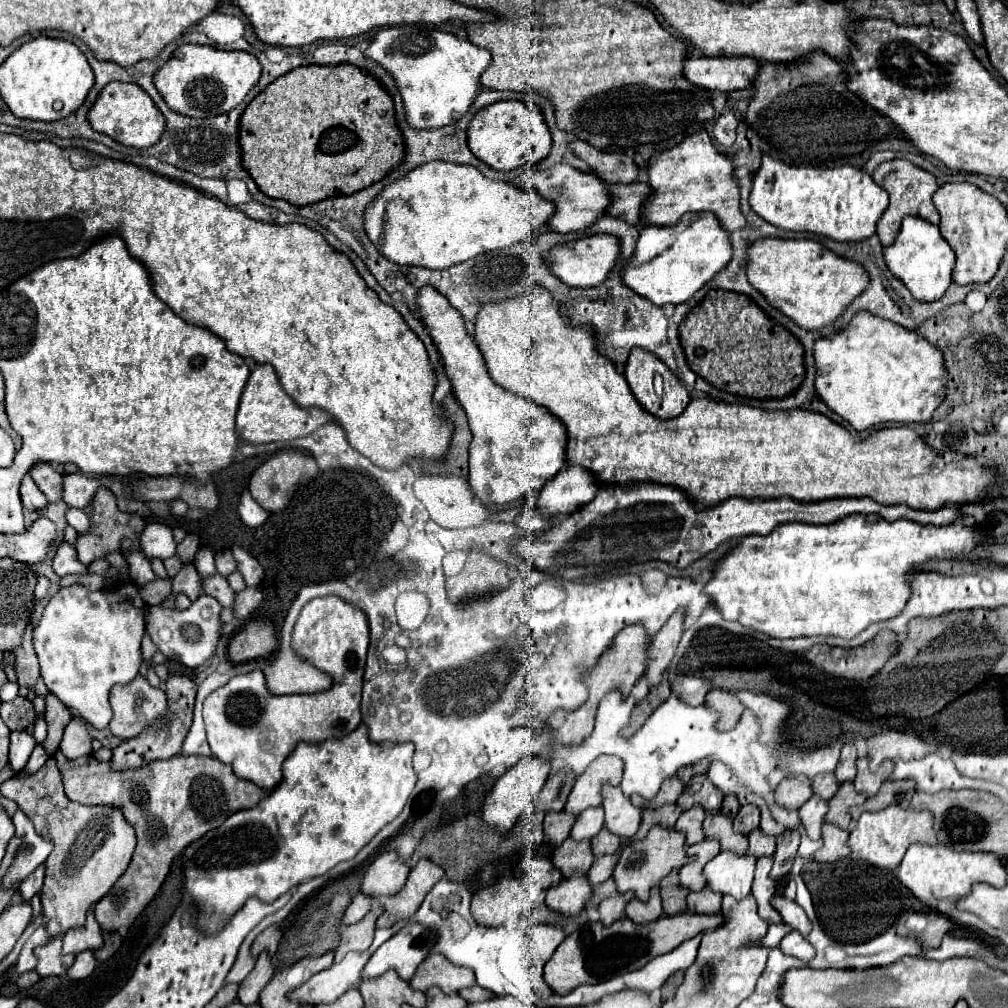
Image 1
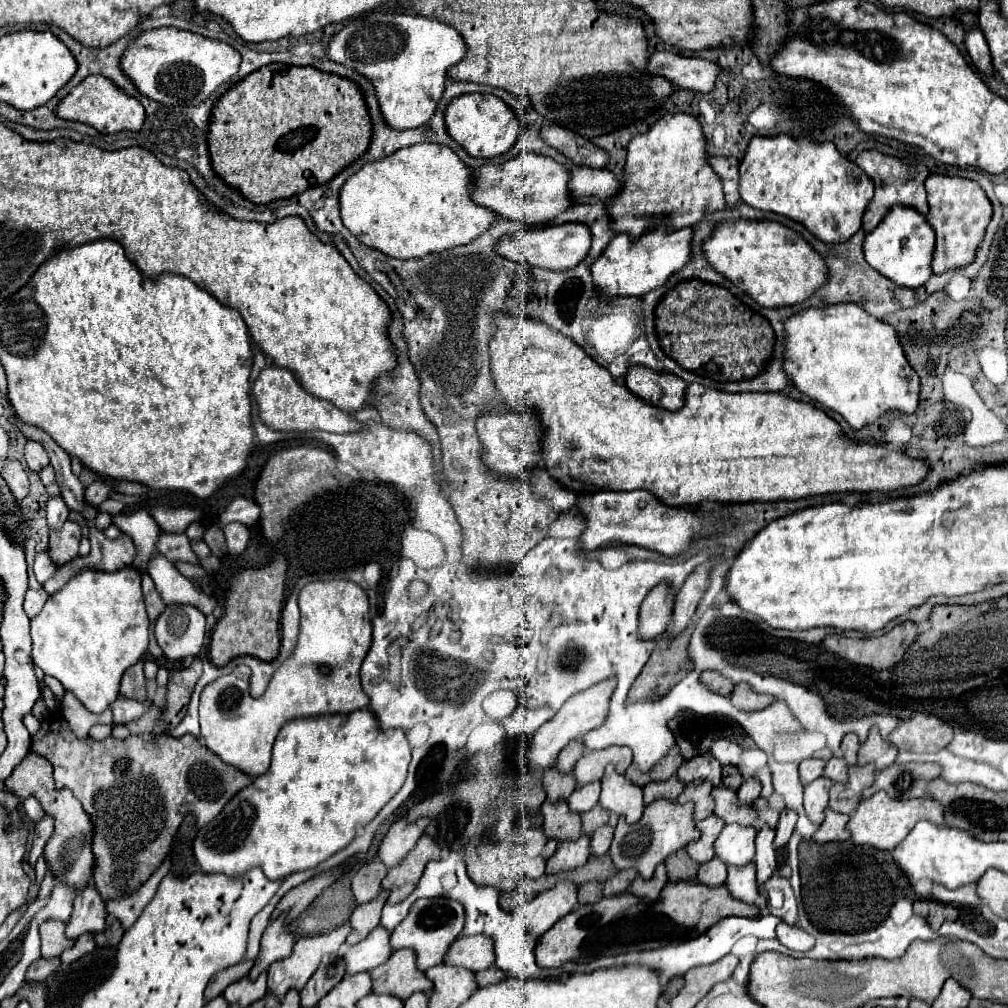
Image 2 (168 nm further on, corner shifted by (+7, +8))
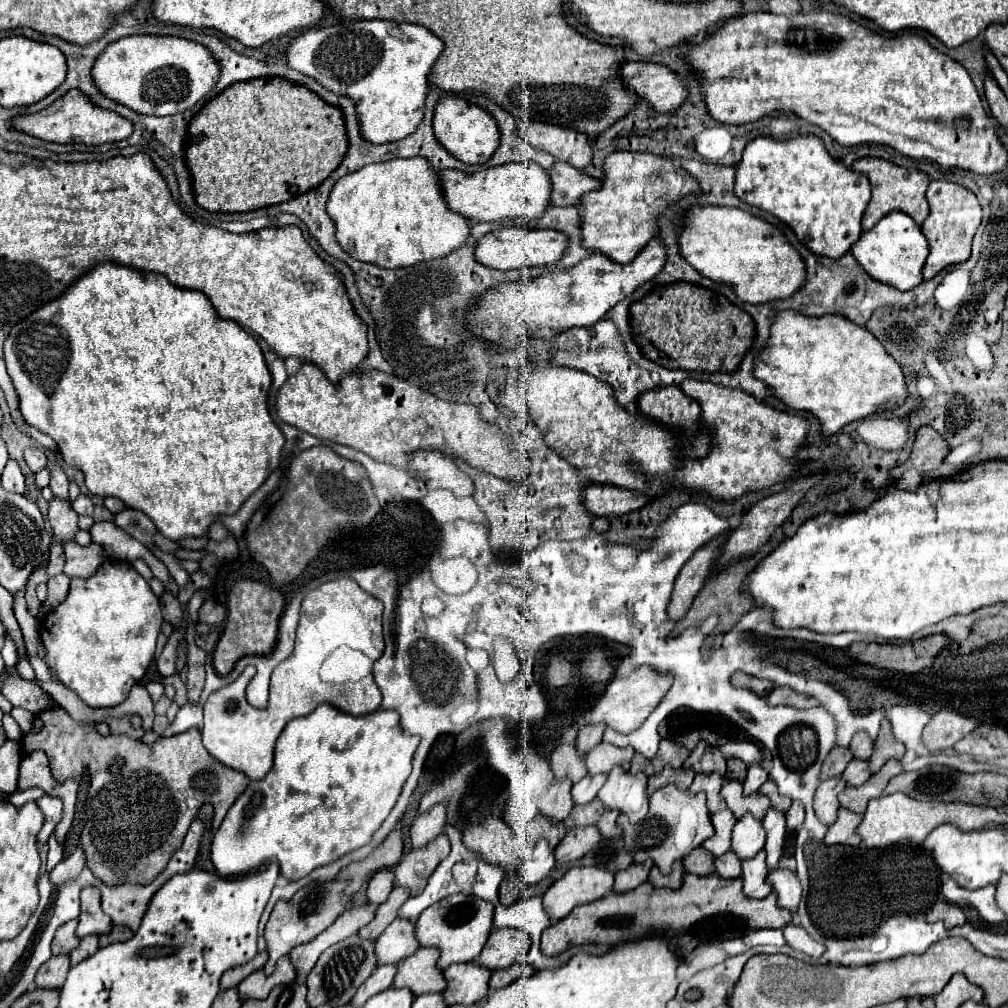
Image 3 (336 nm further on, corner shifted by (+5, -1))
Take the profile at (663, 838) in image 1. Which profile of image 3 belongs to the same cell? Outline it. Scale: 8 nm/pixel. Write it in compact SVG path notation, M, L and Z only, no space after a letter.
M666 784L650 796L650 812L644 822L630 824L628 816L620 814L618 824L624 830L626 850L632 850L634 862L642 864L646 858L652 858L664 874L670 874L676 860L684 858L690 850L698 848L706 838L714 834L710 812L706 808L706 794L692 794L690 790L676 788L676 784Z

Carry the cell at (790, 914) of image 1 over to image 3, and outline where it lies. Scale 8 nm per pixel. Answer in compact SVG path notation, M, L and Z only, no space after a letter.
M776 868L768 874L768 882L778 892L778 904L796 912L798 902L802 898L802 886L798 876L788 868Z

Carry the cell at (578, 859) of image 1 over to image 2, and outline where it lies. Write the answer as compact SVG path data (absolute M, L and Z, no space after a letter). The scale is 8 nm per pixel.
M564 801L558 803L542 803L542 817L544 817L544 833L548 839L558 843L578 841L582 837L582 823L580 815L572 813Z

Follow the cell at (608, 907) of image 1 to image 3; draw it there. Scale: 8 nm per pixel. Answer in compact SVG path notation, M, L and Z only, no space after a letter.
M648 860L644 864L632 864L626 870L618 870L616 880L614 880L614 892L628 892L628 890L640 886L642 882L648 880L650 868L652 868L652 860Z

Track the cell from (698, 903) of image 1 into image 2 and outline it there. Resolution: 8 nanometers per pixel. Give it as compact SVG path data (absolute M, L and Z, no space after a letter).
M714 857L712 861L700 865L696 873L696 881L702 881L702 885L712 885L712 887L722 885L726 881L726 865Z

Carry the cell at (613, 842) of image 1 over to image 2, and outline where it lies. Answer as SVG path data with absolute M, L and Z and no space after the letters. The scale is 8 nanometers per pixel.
M596 805L594 809L590 809L588 813L584 813L582 815L582 831L590 837L598 827L602 827L602 825L606 825L608 823L608 819L610 819L610 813L606 811L606 809L602 809L600 805Z

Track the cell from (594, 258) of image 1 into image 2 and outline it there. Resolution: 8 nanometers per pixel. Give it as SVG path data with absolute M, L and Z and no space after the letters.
M562 223L562 225L550 225L544 229L528 229L528 231L518 231L510 237L504 237L498 245L496 251L502 257L522 261L534 267L542 267L548 271L564 271L564 269L574 269L574 265L582 263L586 253L590 251L590 227L582 223Z

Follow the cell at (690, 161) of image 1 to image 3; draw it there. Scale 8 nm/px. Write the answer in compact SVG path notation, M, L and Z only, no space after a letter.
M612 152L604 160L604 178L600 190L580 200L582 246L608 256L614 262L628 264L656 236L658 214L678 198L698 192L698 182L670 158L648 152Z

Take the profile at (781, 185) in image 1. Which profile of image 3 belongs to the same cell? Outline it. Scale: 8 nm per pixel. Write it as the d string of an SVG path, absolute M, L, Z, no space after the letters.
M758 136L748 142L736 166L734 192L750 206L774 214L794 230L808 250L828 258L844 256L860 238L860 220L870 202L868 178L834 160L816 136L788 140Z

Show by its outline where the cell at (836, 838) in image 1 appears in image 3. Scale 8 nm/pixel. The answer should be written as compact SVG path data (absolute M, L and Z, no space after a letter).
M848 808L838 810L838 820L828 828L828 834L824 838L824 844L848 844L848 846L858 846L860 836L856 834L858 824L862 822L862 816L850 812Z

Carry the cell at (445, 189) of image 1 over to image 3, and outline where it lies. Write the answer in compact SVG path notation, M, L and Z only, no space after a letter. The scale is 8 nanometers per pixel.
M398 158L380 164L368 164L340 178L330 190L326 212L336 224L336 242L340 248L354 260L370 262L382 268L408 268L418 262L442 258L462 246L468 238L468 220L448 210L444 196L440 194L438 174L432 170L426 158Z

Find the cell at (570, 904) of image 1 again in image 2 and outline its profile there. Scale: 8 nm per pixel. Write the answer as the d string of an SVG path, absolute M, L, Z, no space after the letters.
M580 837L572 843L562 843L562 847L556 849L554 857L546 863L546 875L556 875L562 871L572 871L576 867L582 867L590 857L590 837Z

